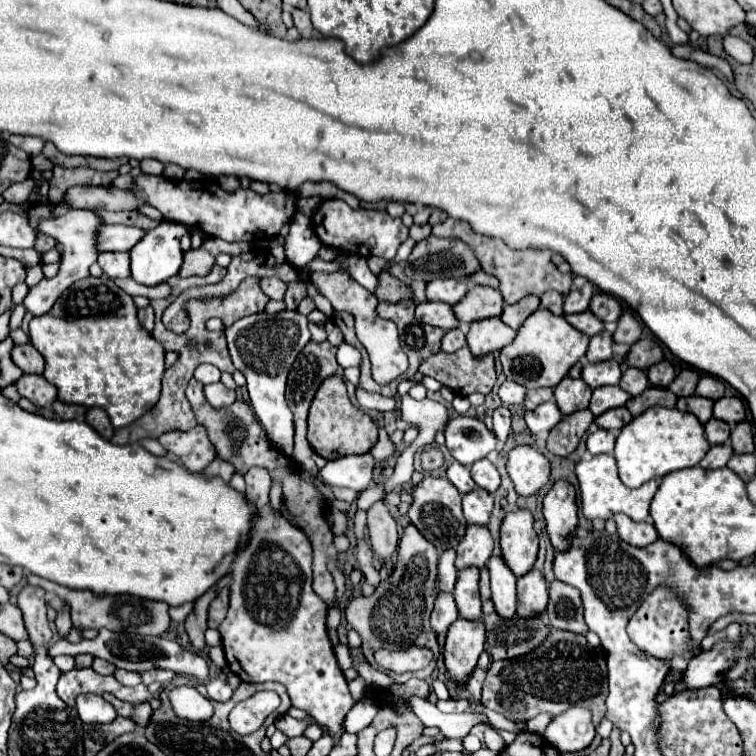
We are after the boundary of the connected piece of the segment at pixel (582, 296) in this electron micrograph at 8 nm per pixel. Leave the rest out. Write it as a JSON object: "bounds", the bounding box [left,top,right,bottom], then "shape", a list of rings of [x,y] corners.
{"bounds":[565,282,593,314],"shape":[[[587,282],[583,288],[573,288],[567,296],[565,296],[565,312],[567,314],[575,314],[575,312],[585,312],[589,306],[589,300],[593,296],[593,284]]]}

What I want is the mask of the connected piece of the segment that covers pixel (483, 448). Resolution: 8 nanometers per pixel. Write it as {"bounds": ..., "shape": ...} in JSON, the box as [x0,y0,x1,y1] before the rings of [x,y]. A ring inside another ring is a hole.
{"bounds":[445,416,497,466],"shape":[[[457,416],[449,420],[445,428],[445,446],[457,462],[471,466],[495,450],[497,438],[483,420],[473,416]]]}

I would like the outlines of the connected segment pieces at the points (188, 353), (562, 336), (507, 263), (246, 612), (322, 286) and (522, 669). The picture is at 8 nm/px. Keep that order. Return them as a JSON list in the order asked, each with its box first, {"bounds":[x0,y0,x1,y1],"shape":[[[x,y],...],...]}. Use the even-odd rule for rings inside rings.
[{"bounds":[85,298,235,444],"shape":[[[165,298],[165,300],[151,300],[151,306],[153,306],[153,310],[155,310],[155,330],[153,330],[153,338],[155,340],[159,340],[163,346],[165,346],[165,350],[173,350],[173,352],[179,352],[179,358],[177,358],[177,362],[171,366],[171,368],[167,368],[165,370],[165,376],[163,376],[163,392],[161,392],[161,398],[159,398],[159,402],[157,402],[157,406],[153,408],[153,412],[149,410],[145,416],[141,416],[139,420],[135,420],[133,424],[129,424],[127,428],[121,428],[119,432],[115,432],[113,434],[113,426],[111,426],[111,422],[109,422],[109,416],[105,414],[105,410],[101,410],[101,408],[89,408],[87,410],[87,414],[85,414],[85,422],[91,426],[91,428],[95,428],[105,440],[109,440],[111,436],[111,442],[113,444],[133,444],[133,442],[139,442],[141,438],[153,438],[153,440],[157,440],[161,434],[165,434],[165,432],[173,432],[173,430],[181,430],[181,432],[185,432],[185,430],[191,430],[193,426],[197,426],[197,422],[195,422],[195,414],[193,414],[193,408],[189,406],[189,402],[187,402],[187,398],[185,398],[185,386],[187,386],[187,382],[193,378],[193,370],[201,364],[201,362],[211,362],[211,364],[217,364],[217,368],[221,370],[221,372],[229,372],[229,374],[233,374],[235,372],[235,366],[231,364],[231,358],[229,358],[229,352],[223,348],[223,336],[221,336],[221,332],[219,332],[219,340],[207,340],[207,338],[215,338],[215,334],[213,332],[185,332],[185,334],[173,334],[173,332],[169,332],[169,330],[165,330],[165,326],[163,326],[163,322],[161,322],[161,314],[165,312],[165,308],[169,306],[169,298]],[[187,338],[195,338],[197,340],[197,346],[193,348],[193,350],[189,350],[189,348],[185,348],[185,340]]]},{"bounds":[501,308,589,388],"shape":[[[539,308],[533,312],[523,326],[519,328],[515,340],[501,350],[501,364],[503,372],[509,380],[525,388],[543,388],[543,386],[557,386],[569,372],[569,368],[587,352],[589,338],[579,330],[573,330],[563,316],[555,316],[549,310]]]},{"bounds":[443,218,573,304],"shape":[[[447,218],[443,224],[443,238],[459,238],[461,242],[465,242],[467,246],[473,246],[473,252],[477,254],[477,260],[481,262],[481,268],[487,274],[493,274],[495,278],[499,278],[499,290],[503,294],[505,304],[515,304],[521,298],[535,294],[541,296],[547,290],[555,290],[555,292],[569,292],[571,290],[571,278],[573,274],[561,274],[553,264],[551,264],[551,252],[549,250],[523,250],[523,252],[515,252],[511,248],[507,248],[501,240],[491,240],[485,236],[475,234],[467,222],[459,222],[453,218]]]},{"bounds":[219,468,355,744],"shape":[[[251,468],[247,474],[245,474],[245,482],[247,482],[247,502],[255,508],[255,514],[251,518],[251,530],[249,530],[249,542],[245,544],[243,550],[239,550],[235,554],[235,560],[233,560],[233,566],[231,566],[231,576],[233,576],[233,582],[231,582],[231,606],[229,606],[229,612],[227,612],[227,618],[223,620],[223,624],[219,626],[219,632],[221,632],[221,638],[223,638],[223,650],[225,650],[225,658],[229,662],[229,668],[235,676],[239,676],[243,682],[253,682],[253,684],[261,684],[261,682],[281,682],[287,692],[289,692],[289,698],[293,702],[295,708],[301,708],[305,712],[309,712],[309,716],[319,724],[319,726],[325,726],[327,728],[327,734],[333,738],[335,744],[339,744],[341,736],[343,736],[343,726],[341,722],[345,722],[345,714],[355,706],[355,700],[347,688],[347,682],[343,678],[343,672],[335,660],[335,654],[333,654],[333,646],[329,642],[329,636],[327,636],[327,610],[329,606],[325,606],[325,600],[323,598],[317,598],[317,594],[313,592],[311,588],[311,560],[313,560],[313,554],[311,554],[311,542],[309,538],[305,536],[303,530],[299,530],[297,526],[293,526],[285,516],[281,514],[273,514],[273,510],[269,508],[269,488],[271,488],[271,478],[267,474],[267,470],[263,468]]]},{"bounds":[311,270,407,384],"shape":[[[337,270],[337,272],[311,272],[311,282],[317,288],[321,296],[325,296],[335,312],[349,312],[355,316],[357,324],[357,338],[363,344],[371,360],[371,370],[373,378],[377,384],[389,384],[391,380],[399,378],[407,370],[407,356],[401,350],[401,342],[397,326],[389,320],[381,320],[375,312],[377,308],[377,298],[369,290],[365,290],[359,282],[351,278],[349,272]]]},{"bounds":[481,630,609,726],"shape":[[[551,630],[545,644],[535,652],[513,660],[499,660],[489,666],[481,704],[513,722],[527,722],[541,712],[557,716],[571,706],[585,706],[593,712],[593,724],[599,726],[605,718],[605,698],[609,692],[605,686],[605,674],[607,666],[603,652],[591,648],[585,636]]]}]

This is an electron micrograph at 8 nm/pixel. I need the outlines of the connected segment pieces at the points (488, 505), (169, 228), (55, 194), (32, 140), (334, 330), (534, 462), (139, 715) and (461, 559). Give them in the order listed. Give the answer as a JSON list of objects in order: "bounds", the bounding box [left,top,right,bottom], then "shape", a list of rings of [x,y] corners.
[{"bounds":[463,488,493,524],"shape":[[[473,488],[463,496],[463,514],[467,524],[487,524],[493,508],[493,496],[483,488]]]},{"bounds":[131,220,189,286],"shape":[[[163,220],[157,228],[149,230],[143,240],[139,240],[131,248],[131,278],[145,286],[157,286],[167,282],[171,276],[175,276],[183,264],[183,250],[181,250],[181,236],[189,234],[189,228],[181,222],[167,222]]]},{"bounds":[49,168,117,202],"shape":[[[53,168],[53,178],[49,182],[49,202],[61,200],[67,188],[75,184],[89,184],[89,186],[111,186],[117,172],[97,172],[93,168]]]},{"bounds":[9,136,43,156],"shape":[[[11,136],[9,142],[13,142],[17,148],[25,150],[29,156],[35,156],[41,152],[43,148],[43,138],[37,138],[37,136]]]},{"bounds":[325,322,343,348],"shape":[[[327,322],[327,324],[325,324],[325,330],[327,330],[327,336],[329,336],[327,342],[329,342],[331,346],[337,348],[337,346],[343,342],[343,334],[341,334],[341,330],[339,330],[333,322]]]},{"bounds":[507,446,549,496],"shape":[[[517,446],[509,452],[507,472],[517,494],[531,496],[549,482],[549,460],[533,446]]]},{"bounds":[103,694,153,726],"shape":[[[103,694],[103,698],[105,698],[105,700],[109,700],[109,704],[113,704],[113,708],[117,710],[117,714],[119,714],[119,716],[133,718],[139,726],[147,726],[149,716],[151,716],[151,712],[153,712],[153,708],[151,708],[147,702],[131,704],[131,702],[125,702],[125,700],[113,698],[111,694]]]},{"bounds":[455,526,493,568],"shape":[[[467,526],[463,540],[457,546],[457,560],[455,566],[467,568],[477,566],[483,568],[493,552],[493,538],[487,526]]]}]

